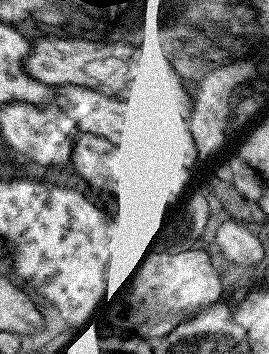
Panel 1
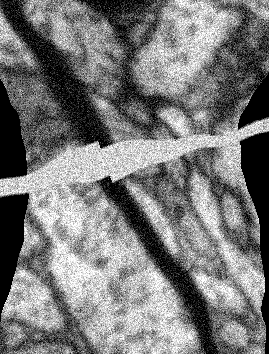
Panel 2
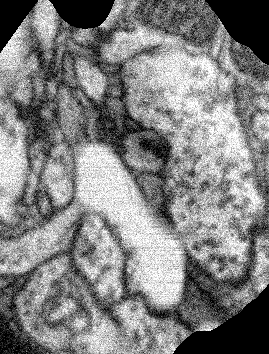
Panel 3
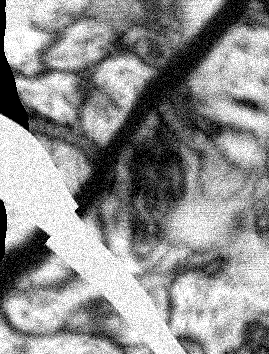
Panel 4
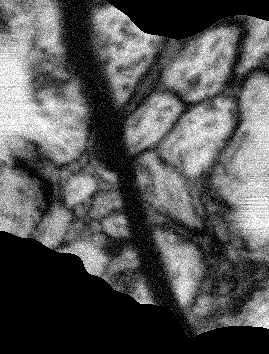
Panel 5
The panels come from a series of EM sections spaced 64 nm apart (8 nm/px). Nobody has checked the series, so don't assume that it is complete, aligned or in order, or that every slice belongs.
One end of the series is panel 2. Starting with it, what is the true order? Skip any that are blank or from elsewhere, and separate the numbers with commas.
2, 3, 1, 5, 4

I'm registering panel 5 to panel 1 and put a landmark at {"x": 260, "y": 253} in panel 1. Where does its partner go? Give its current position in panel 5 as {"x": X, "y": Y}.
{"x": 64, "y": 210}

